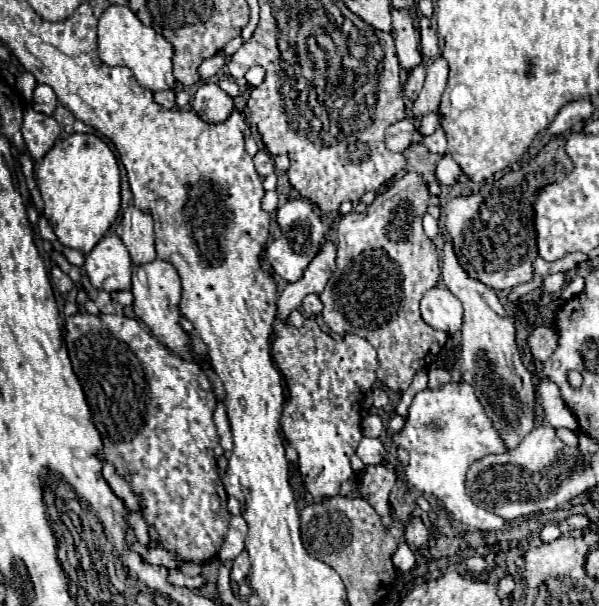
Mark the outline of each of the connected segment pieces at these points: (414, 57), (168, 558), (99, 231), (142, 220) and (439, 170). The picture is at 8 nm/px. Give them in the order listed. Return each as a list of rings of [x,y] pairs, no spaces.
[[[392,7],[392,29],[394,29],[394,41],[396,41],[400,65],[402,69],[410,71],[412,67],[422,63],[422,55],[418,51],[418,33],[406,9]]]
[[[152,545],[148,555],[144,557],[144,561],[152,563],[152,565],[164,565],[168,569],[174,569],[174,567],[180,567],[182,561],[176,557],[176,553],[164,549],[164,547],[158,547],[158,545]]]
[[[70,135],[42,159],[36,183],[44,199],[44,215],[64,247],[88,255],[104,237],[120,211],[120,169],[112,149],[96,135]]]
[[[130,205],[124,215],[120,225],[116,227],[116,235],[122,239],[126,249],[130,251],[132,263],[144,265],[156,259],[156,249],[154,249],[154,229],[152,229],[152,217]]]
[[[448,153],[442,155],[442,159],[436,167],[436,179],[440,181],[440,185],[454,185],[460,173],[462,173],[460,165]]]

